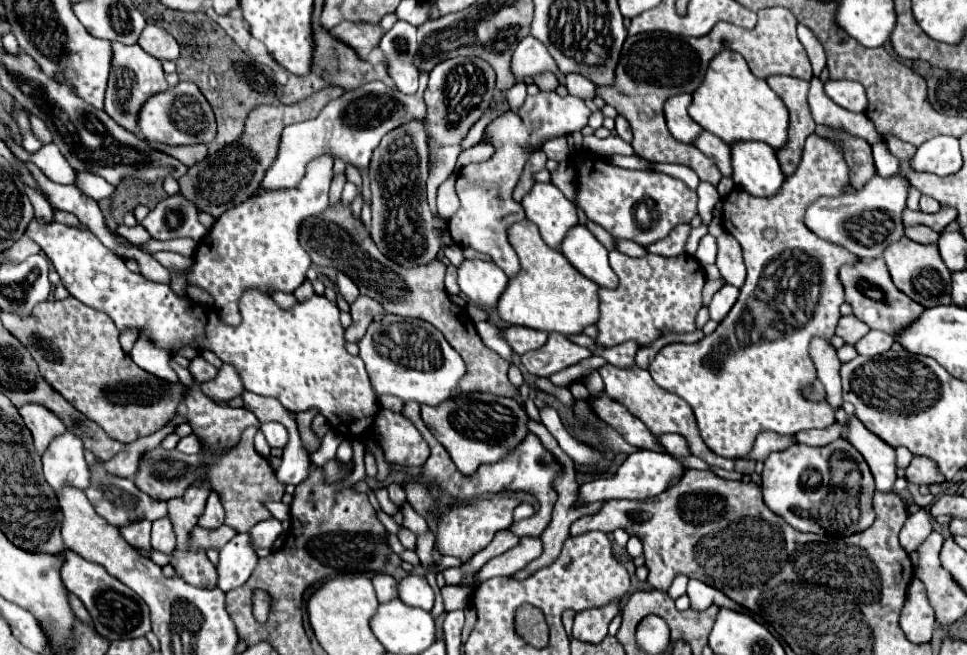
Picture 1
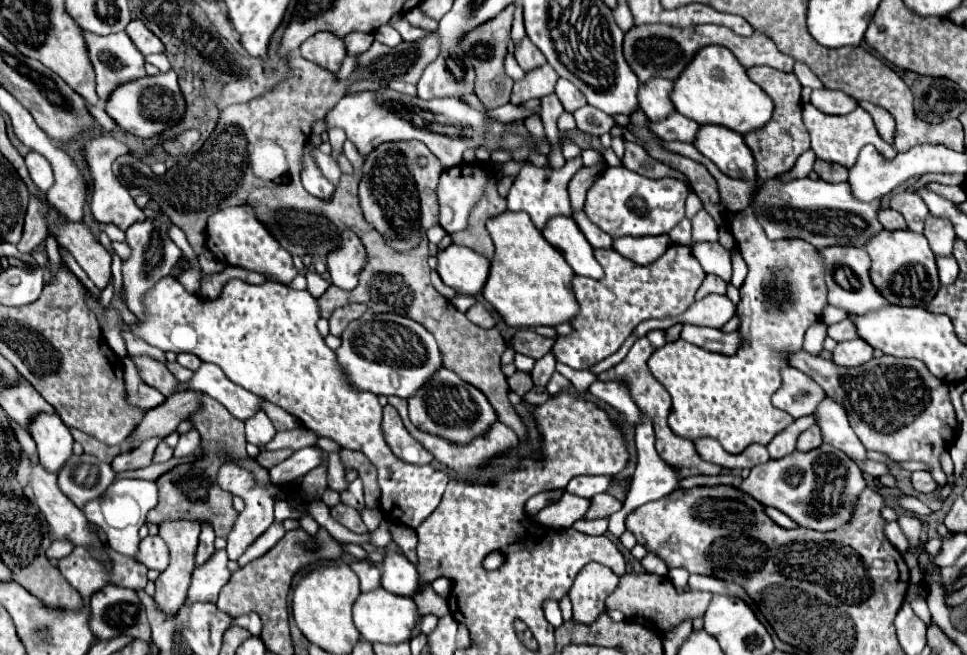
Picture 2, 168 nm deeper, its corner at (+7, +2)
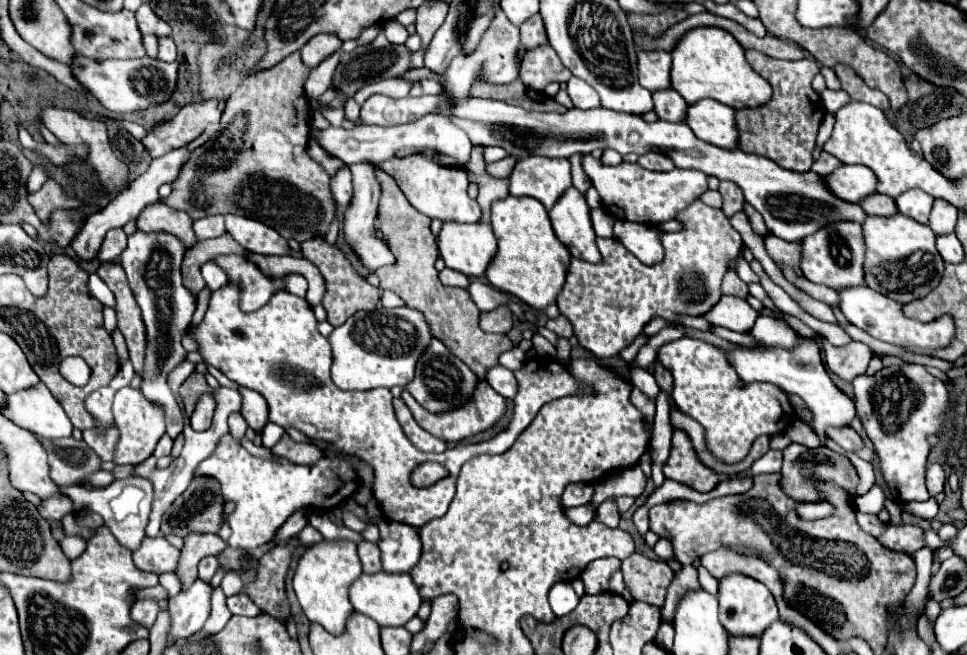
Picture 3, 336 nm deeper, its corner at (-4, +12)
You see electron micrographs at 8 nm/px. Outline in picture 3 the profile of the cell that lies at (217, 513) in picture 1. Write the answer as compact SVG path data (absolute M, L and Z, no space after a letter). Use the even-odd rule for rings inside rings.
M211 555L211 557L203 557L201 563L199 563L199 577L209 581L213 577L213 573L217 571L219 567L219 557L217 555Z

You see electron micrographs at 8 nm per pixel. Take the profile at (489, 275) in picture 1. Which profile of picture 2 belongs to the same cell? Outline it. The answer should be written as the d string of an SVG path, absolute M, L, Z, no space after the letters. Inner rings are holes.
M450 245L436 255L440 279L460 295L478 295L488 279L490 261L462 245Z

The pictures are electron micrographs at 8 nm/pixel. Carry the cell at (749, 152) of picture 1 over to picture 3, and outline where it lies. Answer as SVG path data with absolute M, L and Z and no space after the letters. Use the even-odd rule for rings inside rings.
M697 101L687 111L687 125L699 139L717 145L721 149L739 149L739 129L735 125L735 109L719 105L719 101Z

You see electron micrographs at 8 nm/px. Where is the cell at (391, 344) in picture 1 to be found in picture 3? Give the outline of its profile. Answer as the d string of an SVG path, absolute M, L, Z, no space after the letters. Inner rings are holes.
M403 305L395 309L377 307L373 311L357 311L329 335L333 347L333 383L345 391L369 391L375 387L391 389L395 385L405 387L413 381L415 365L431 341L431 327L417 309Z

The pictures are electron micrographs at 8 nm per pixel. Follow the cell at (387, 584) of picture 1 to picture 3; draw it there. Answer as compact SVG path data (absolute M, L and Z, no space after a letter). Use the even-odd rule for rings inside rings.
M363 541L359 543L359 559L363 563L363 573L379 573L381 571L381 551L375 543Z

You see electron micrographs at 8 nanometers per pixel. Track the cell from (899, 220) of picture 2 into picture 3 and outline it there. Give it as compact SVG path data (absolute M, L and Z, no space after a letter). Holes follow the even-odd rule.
M873 193L871 197L865 197L861 201L863 209L867 209L867 215L897 215L899 209L897 209L897 203L893 197L887 197L887 195L881 195L881 193Z

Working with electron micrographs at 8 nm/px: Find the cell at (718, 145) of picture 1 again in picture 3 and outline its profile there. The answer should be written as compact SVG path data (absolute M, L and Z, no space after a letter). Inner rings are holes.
M667 89L667 91L659 91L653 95L655 101L655 113L659 119L663 121L671 121L671 123L681 123L687 119L687 101L675 91L675 89Z

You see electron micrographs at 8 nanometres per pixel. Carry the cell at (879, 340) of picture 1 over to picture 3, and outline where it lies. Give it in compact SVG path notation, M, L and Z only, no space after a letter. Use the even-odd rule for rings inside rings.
M827 341L821 343L823 355L825 355L825 365L829 371L837 373L845 381L853 381L853 377L861 375L867 371L867 365L873 357L873 351L869 345L863 341L851 341L843 347L835 347Z

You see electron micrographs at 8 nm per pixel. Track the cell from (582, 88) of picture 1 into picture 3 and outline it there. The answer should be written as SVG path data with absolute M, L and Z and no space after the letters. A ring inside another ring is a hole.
M571 77L567 83L567 93L577 109L593 109L599 107L599 95L579 77Z

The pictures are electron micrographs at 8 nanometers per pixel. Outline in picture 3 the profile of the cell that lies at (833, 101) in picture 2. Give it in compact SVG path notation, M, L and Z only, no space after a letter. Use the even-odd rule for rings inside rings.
M825 89L825 91L821 93L821 101L823 101L823 105L825 105L825 109L827 109L829 113L835 113L835 111L839 111L841 107L845 107L845 105L851 101L851 97L849 97L845 91Z

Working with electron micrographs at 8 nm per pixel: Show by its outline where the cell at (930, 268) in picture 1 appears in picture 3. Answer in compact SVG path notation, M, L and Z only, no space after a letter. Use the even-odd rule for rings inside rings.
M901 213L893 217L871 215L863 223L863 233L867 245L867 287L887 293L887 297L895 297L897 301L911 303L925 297L939 285L945 263L935 247L935 233L929 225L915 223L911 217Z

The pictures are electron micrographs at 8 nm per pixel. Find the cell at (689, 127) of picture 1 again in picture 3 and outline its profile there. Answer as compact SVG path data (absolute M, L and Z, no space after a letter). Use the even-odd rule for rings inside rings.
M639 51L639 83L649 91L671 87L671 55L667 51Z

